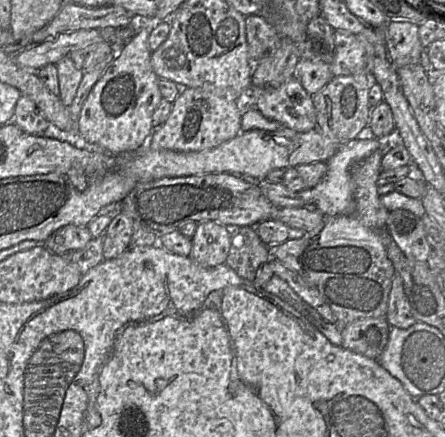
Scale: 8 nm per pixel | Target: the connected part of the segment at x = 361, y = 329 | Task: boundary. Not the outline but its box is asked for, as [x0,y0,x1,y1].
[341,317,390,361]

